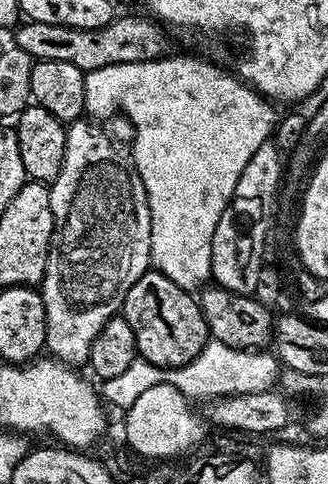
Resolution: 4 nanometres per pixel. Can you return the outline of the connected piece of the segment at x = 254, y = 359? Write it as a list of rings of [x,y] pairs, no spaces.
[[[209,339],[208,345],[196,358],[186,362],[186,366],[159,368],[137,358],[134,362],[130,362],[129,368],[123,374],[100,380],[98,391],[105,405],[113,404],[120,410],[127,410],[130,406],[134,406],[134,402],[138,402],[138,397],[159,384],[174,386],[183,396],[189,398],[195,398],[195,396],[208,398],[213,394],[258,394],[269,391],[277,383],[276,368],[278,369],[278,361],[271,351],[235,348]]]

